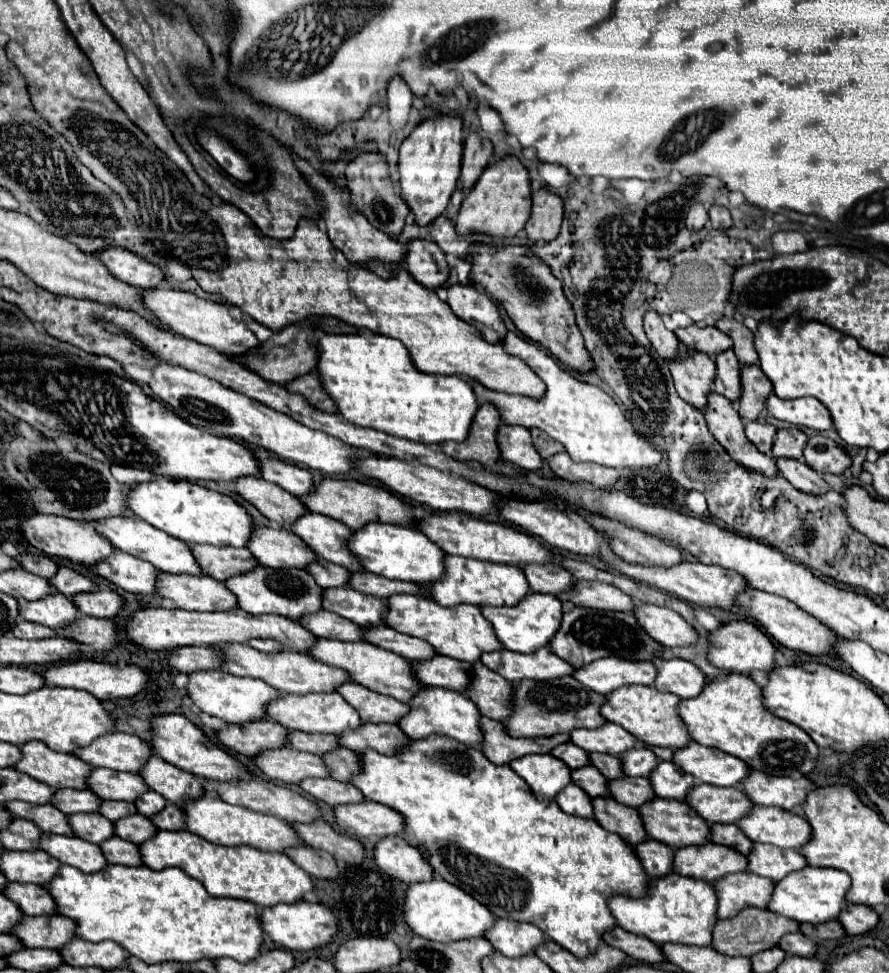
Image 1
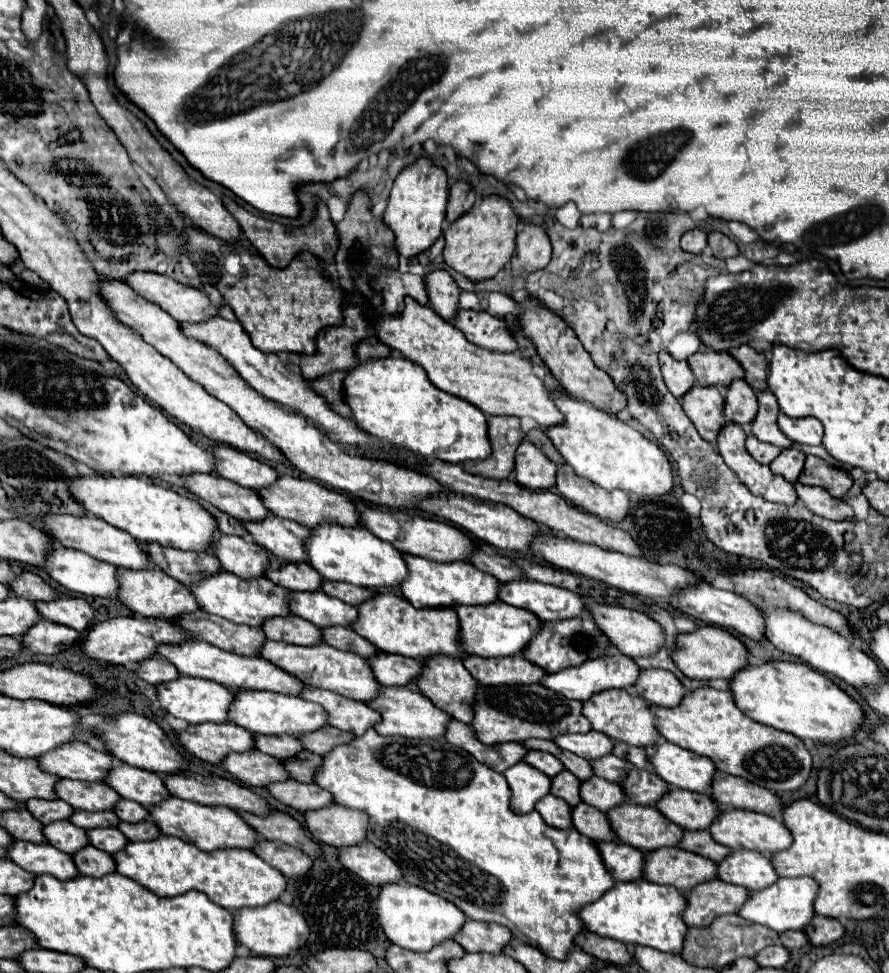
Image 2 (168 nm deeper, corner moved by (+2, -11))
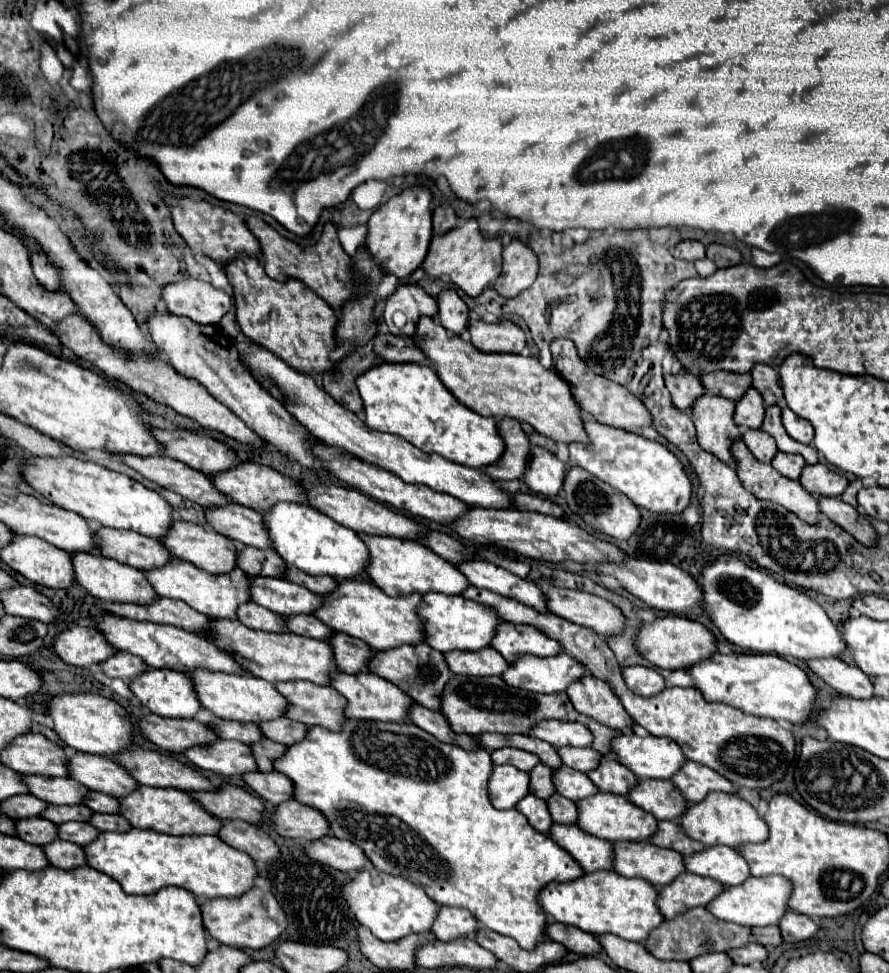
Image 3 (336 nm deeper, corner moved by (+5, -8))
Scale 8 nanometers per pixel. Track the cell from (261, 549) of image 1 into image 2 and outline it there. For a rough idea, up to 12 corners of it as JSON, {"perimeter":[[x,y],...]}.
{"perimeter":[[216,536],[210,550],[224,572],[258,578],[266,550],[240,536]]}

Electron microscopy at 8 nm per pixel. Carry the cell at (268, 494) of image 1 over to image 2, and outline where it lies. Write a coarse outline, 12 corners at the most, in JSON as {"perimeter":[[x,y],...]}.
{"perimeter":[[182,476],[188,492],[236,520],[270,514],[254,490],[226,478]]}

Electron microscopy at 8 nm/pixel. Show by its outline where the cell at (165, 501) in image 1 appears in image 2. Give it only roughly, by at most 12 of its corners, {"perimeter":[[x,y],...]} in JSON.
{"perimeter":[[78,476],[70,496],[138,542],[206,552],[216,520],[140,476]]}

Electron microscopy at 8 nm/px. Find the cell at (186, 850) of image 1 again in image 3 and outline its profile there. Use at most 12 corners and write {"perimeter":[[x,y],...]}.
{"perimeter":[[101,833],[87,863],[129,895],[199,901],[255,887],[255,861],[219,837]]}

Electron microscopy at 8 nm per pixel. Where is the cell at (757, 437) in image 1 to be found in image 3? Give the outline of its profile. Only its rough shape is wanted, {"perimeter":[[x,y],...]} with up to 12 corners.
{"perimeter":[[745,429],[743,441],[763,463],[779,451],[761,429]]}

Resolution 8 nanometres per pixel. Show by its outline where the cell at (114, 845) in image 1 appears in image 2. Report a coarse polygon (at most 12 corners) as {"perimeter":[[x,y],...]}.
{"perimeter":[[94,846],[72,856],[84,876],[106,876],[116,872],[108,852]]}

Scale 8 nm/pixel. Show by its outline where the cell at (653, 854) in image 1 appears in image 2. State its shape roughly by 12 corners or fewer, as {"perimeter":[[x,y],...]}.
{"perimeter":[[596,842],[616,882],[642,878],[644,854],[628,844]]}

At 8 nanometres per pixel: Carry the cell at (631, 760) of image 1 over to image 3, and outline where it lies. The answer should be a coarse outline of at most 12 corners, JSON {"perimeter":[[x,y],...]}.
{"perimeter":[[563,747],[559,755],[565,765],[583,773],[601,763],[601,755],[591,747]]}

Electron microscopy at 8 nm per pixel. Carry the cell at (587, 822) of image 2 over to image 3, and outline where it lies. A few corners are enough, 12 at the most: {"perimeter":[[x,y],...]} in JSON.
{"perimeter":[[567,797],[547,799],[551,817],[561,825],[577,825],[577,805]]}

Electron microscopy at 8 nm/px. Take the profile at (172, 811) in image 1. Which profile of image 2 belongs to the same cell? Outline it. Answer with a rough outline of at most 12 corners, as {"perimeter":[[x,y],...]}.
{"perimeter":[[146,818],[136,824],[120,822],[118,830],[130,842],[160,836],[156,824]]}

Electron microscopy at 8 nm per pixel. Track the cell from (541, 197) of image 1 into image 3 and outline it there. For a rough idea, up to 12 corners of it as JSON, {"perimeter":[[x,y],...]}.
{"perimeter":[[521,239],[503,249],[493,289],[515,297],[535,281],[535,251]]}

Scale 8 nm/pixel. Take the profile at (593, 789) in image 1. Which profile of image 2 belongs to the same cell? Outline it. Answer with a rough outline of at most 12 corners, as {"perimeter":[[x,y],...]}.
{"perimeter":[[568,770],[552,778],[552,794],[580,802],[580,782]]}

